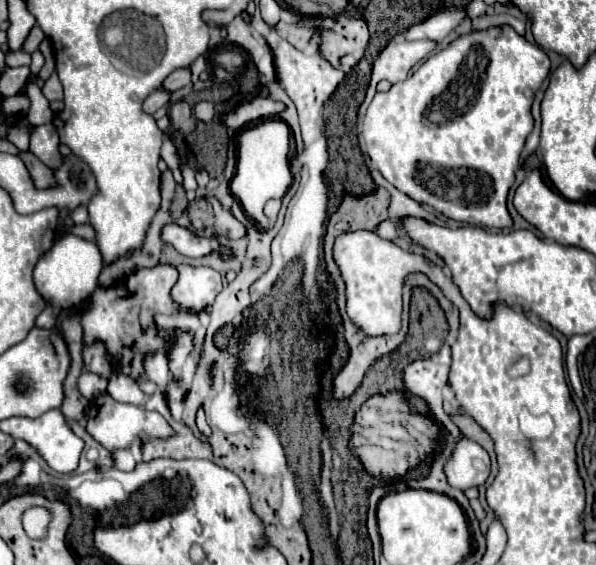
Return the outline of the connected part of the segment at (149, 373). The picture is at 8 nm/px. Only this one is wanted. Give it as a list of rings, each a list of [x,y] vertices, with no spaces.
[[[147,352],[145,358],[143,358],[143,368],[145,368],[145,376],[149,380],[153,380],[159,388],[167,388],[167,384],[169,384],[169,368],[167,368],[165,354]]]

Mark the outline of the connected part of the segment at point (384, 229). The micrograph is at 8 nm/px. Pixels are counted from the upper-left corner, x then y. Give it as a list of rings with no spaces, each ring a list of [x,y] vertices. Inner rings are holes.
[[[385,220],[385,224],[381,224],[377,234],[385,240],[393,240],[393,236],[397,236],[397,222],[395,220]]]

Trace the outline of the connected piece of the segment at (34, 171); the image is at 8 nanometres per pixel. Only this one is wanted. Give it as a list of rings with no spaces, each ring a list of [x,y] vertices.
[[[21,152],[19,156],[25,160],[27,170],[31,174],[31,180],[33,180],[33,186],[35,188],[53,188],[53,186],[57,186],[53,170],[47,168],[41,160],[37,160],[37,156],[33,156],[31,152],[27,152],[27,154]]]

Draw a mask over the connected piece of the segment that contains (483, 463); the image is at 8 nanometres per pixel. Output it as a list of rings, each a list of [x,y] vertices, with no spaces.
[[[461,434],[443,472],[447,484],[455,488],[465,490],[469,486],[481,486],[489,476],[489,454],[481,444]]]

